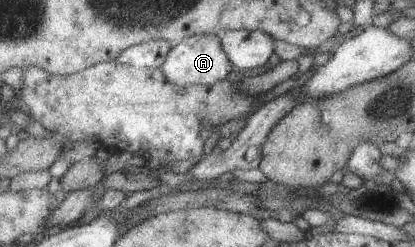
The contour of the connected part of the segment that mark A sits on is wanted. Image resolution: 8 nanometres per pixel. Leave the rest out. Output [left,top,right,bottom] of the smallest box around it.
[161,34,236,87]

